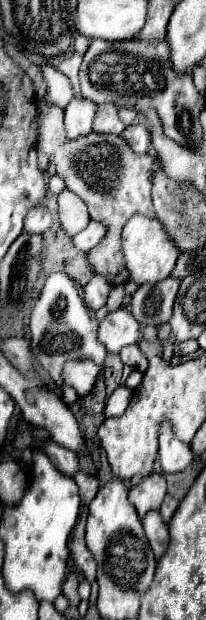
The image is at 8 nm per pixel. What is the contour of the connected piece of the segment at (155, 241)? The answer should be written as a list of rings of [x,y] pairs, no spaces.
[[[134,215],[126,223],[126,227],[122,231],[122,253],[124,253],[126,267],[130,271],[130,279],[136,285],[158,283],[158,281],[166,279],[170,275],[170,271],[174,269],[174,263],[180,255],[180,251],[176,249],[176,245],[164,231],[162,223],[158,219],[150,219],[144,215]]]

